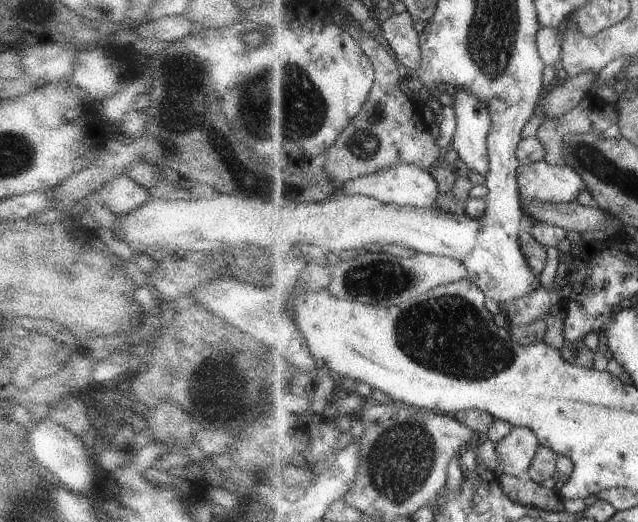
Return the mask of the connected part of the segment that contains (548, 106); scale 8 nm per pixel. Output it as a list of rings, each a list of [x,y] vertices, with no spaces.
[[[593,70],[583,72],[577,78],[568,76],[565,84],[546,92],[537,108],[537,115],[545,116],[547,120],[565,116],[567,112],[577,108],[580,102],[592,94],[597,78],[599,78],[599,74]]]

